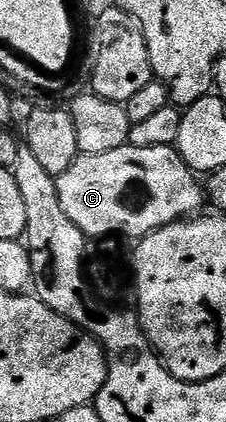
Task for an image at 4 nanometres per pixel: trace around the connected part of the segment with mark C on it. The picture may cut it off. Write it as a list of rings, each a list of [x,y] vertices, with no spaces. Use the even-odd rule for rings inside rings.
[[[128,143],[117,151],[105,151],[105,155],[85,153],[76,157],[69,171],[57,179],[57,199],[61,199],[61,211],[65,211],[65,215],[69,215],[69,219],[73,219],[73,223],[88,238],[122,235],[124,238],[142,239],[153,230],[171,225],[174,221],[194,218],[202,210],[199,208],[203,201],[205,205],[205,189],[200,178],[184,163],[178,148],[169,145],[133,147]]]

